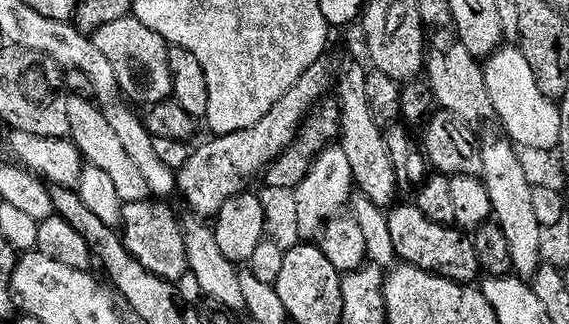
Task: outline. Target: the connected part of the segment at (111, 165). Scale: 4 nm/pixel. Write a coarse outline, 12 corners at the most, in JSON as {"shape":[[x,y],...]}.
{"shape":[[67,95],[69,139],[123,205],[148,182],[94,100]]}

